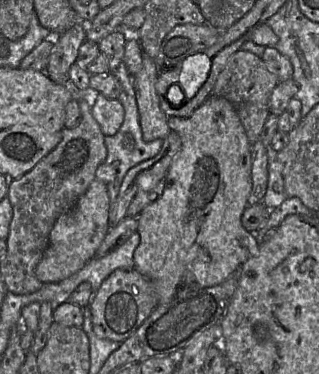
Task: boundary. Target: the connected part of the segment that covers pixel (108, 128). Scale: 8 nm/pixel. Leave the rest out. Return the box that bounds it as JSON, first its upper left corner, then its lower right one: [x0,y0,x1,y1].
[91,93,125,136]

